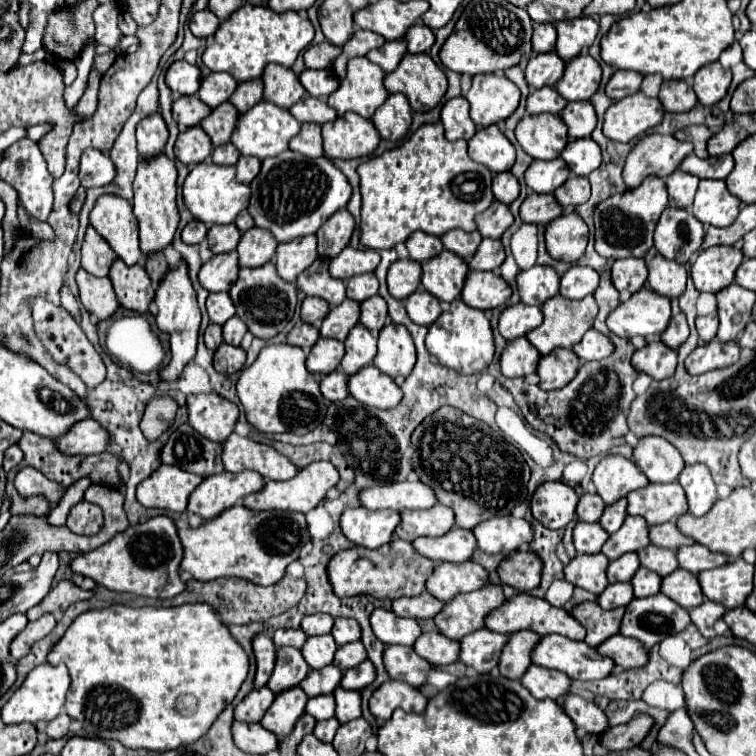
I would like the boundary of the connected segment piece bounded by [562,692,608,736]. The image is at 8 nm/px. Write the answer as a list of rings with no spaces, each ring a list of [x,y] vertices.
[[[568,692],[564,696],[562,708],[572,718],[572,722],[586,732],[594,732],[594,734],[600,736],[608,728],[604,712],[594,702],[588,702],[574,692]]]

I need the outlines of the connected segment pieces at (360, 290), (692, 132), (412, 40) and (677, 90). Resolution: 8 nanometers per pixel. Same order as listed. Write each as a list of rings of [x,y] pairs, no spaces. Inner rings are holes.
[[[358,274],[348,280],[348,298],[364,302],[378,292],[378,278],[374,274]]]
[[[690,126],[686,130],[686,138],[694,144],[694,154],[700,156],[700,158],[708,158],[706,142],[708,142],[710,136],[712,136],[712,132],[706,126]]]
[[[414,24],[406,34],[406,42],[408,42],[408,52],[410,54],[420,54],[420,52],[430,50],[434,40],[436,40],[434,32],[424,24]]]
[[[666,80],[662,82],[658,94],[664,110],[668,112],[688,112],[692,106],[698,104],[694,90],[686,84],[686,80]]]

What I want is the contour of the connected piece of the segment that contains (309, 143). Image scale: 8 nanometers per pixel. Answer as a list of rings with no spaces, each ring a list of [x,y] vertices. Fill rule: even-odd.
[[[302,124],[302,130],[290,140],[290,150],[296,150],[308,158],[322,156],[322,134],[318,124]]]

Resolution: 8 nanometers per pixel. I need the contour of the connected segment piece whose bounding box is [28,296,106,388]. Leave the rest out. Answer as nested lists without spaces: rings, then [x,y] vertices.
[[[40,296],[28,298],[28,306],[30,306],[30,312],[32,312],[36,336],[40,338],[46,352],[54,358],[54,362],[68,366],[74,374],[78,374],[82,378],[82,382],[88,388],[96,388],[106,376],[106,366],[104,366],[100,354],[94,350],[94,346],[86,338],[86,334],[82,332],[82,328],[78,326],[78,322],[74,320],[74,316],[68,314],[68,310],[64,310],[62,306],[56,306],[56,304],[52,304],[52,302],[48,302],[46,298],[40,298]]]

